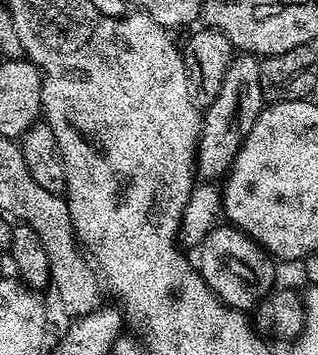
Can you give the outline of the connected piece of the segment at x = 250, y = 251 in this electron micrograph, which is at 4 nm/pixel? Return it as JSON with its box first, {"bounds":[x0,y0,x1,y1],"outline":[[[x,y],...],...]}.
{"bounds":[197,224,275,312],"outline":[[[229,224],[214,226],[212,232],[204,236],[197,254],[198,273],[208,284],[208,288],[212,288],[212,292],[216,292],[216,296],[232,308],[243,312],[253,311],[258,303],[275,289],[275,259],[236,226]]]}

